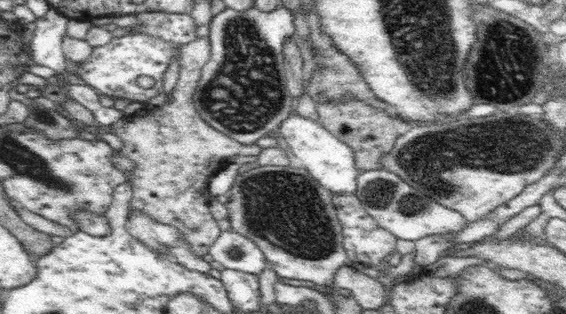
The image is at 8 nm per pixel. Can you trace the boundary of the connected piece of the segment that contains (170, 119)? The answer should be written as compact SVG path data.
M208 36L197 38L193 42L179 47L180 50L180 70L178 72L178 81L171 92L172 101L167 101L161 106L156 114L143 114L139 118L132 118L132 121L119 122L115 126L115 133L123 142L123 147L119 151L125 157L133 160L136 167L133 172L125 172L130 175L132 182L132 199L130 206L137 211L143 211L151 219L163 224L169 224L175 229L179 229L179 235L183 241L187 241L193 249L195 255L202 257L209 253L210 246L219 238L221 229L217 225L218 220L209 213L208 192L209 178L218 170L225 166L226 162L235 156L259 156L263 148L253 143L244 145L230 136L219 132L213 128L203 117L199 115L194 105L194 94L197 88L201 68L209 60L210 42Z

